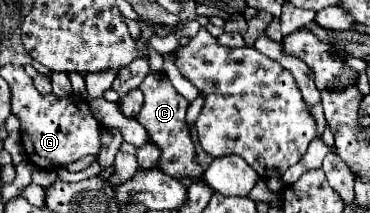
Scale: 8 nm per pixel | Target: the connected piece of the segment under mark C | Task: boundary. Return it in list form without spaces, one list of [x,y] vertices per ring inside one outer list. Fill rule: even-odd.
[[[149,73],[139,89],[145,95],[145,103],[137,121],[147,129],[149,139],[151,139],[151,143],[137,147],[139,167],[149,169],[149,167],[155,167],[159,161],[159,167],[171,177],[181,177],[181,175],[199,177],[201,167],[197,165],[197,159],[195,159],[195,145],[191,141],[189,129],[185,127],[185,113],[187,113],[189,101],[175,91],[175,87],[171,85],[165,73]],[[159,149],[161,149],[161,159],[159,159]]]

